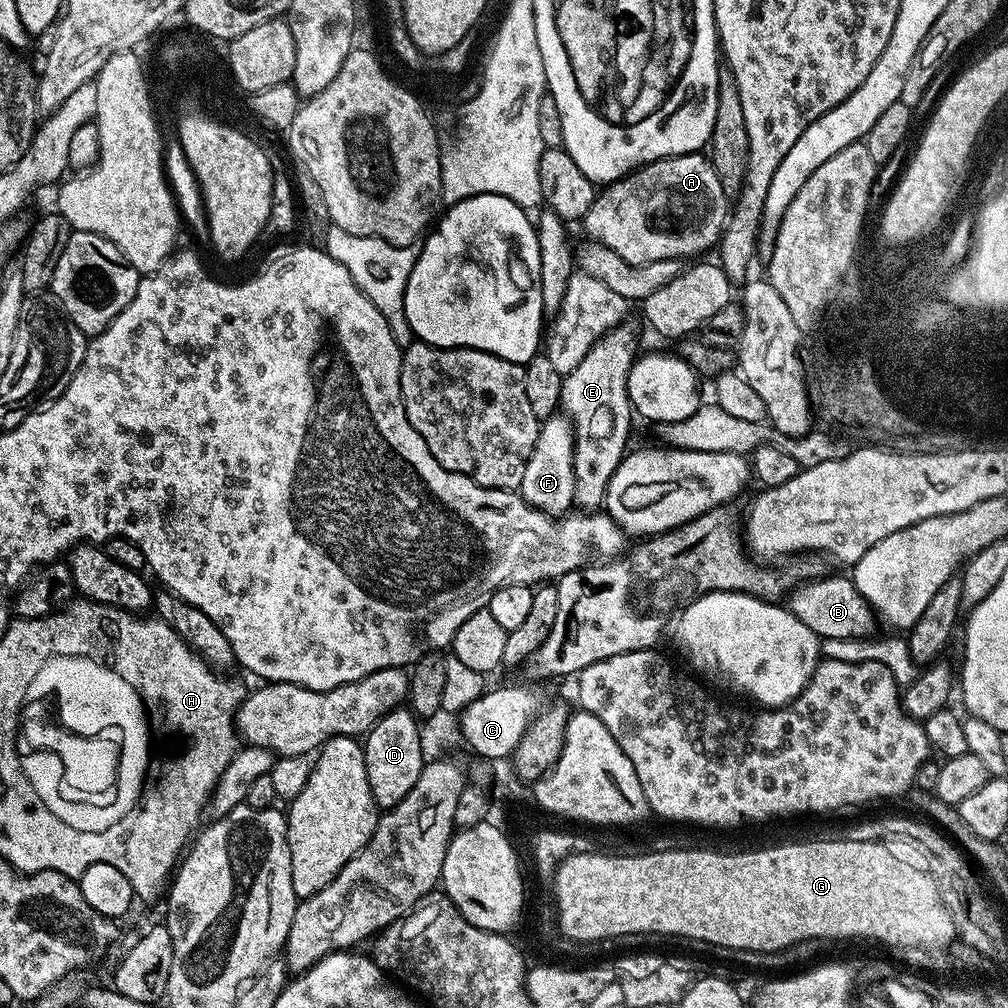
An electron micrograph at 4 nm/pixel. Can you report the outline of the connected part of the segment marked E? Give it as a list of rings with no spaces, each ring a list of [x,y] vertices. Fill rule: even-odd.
[[[621,322],[610,329],[594,346],[590,346],[590,354],[570,370],[570,374],[563,377],[559,407],[563,415],[572,422],[574,434],[574,498],[573,505],[580,510],[596,510],[604,503],[604,496],[608,492],[608,483],[618,470],[618,466],[629,451],[628,431],[632,428],[634,411],[627,394],[627,376],[634,360],[638,356],[636,347],[640,344],[640,332],[629,322]]]

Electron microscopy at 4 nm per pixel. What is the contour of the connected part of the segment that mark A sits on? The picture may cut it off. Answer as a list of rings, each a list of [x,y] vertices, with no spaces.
[[[691,152],[681,156],[667,156],[636,169],[629,176],[615,180],[601,187],[596,193],[590,210],[586,210],[582,227],[584,236],[596,240],[602,246],[614,250],[621,258],[631,264],[658,262],[662,258],[684,260],[696,256],[707,248],[715,249],[724,233],[724,225],[730,215],[730,197],[722,190],[718,180],[716,165],[700,152]]]

